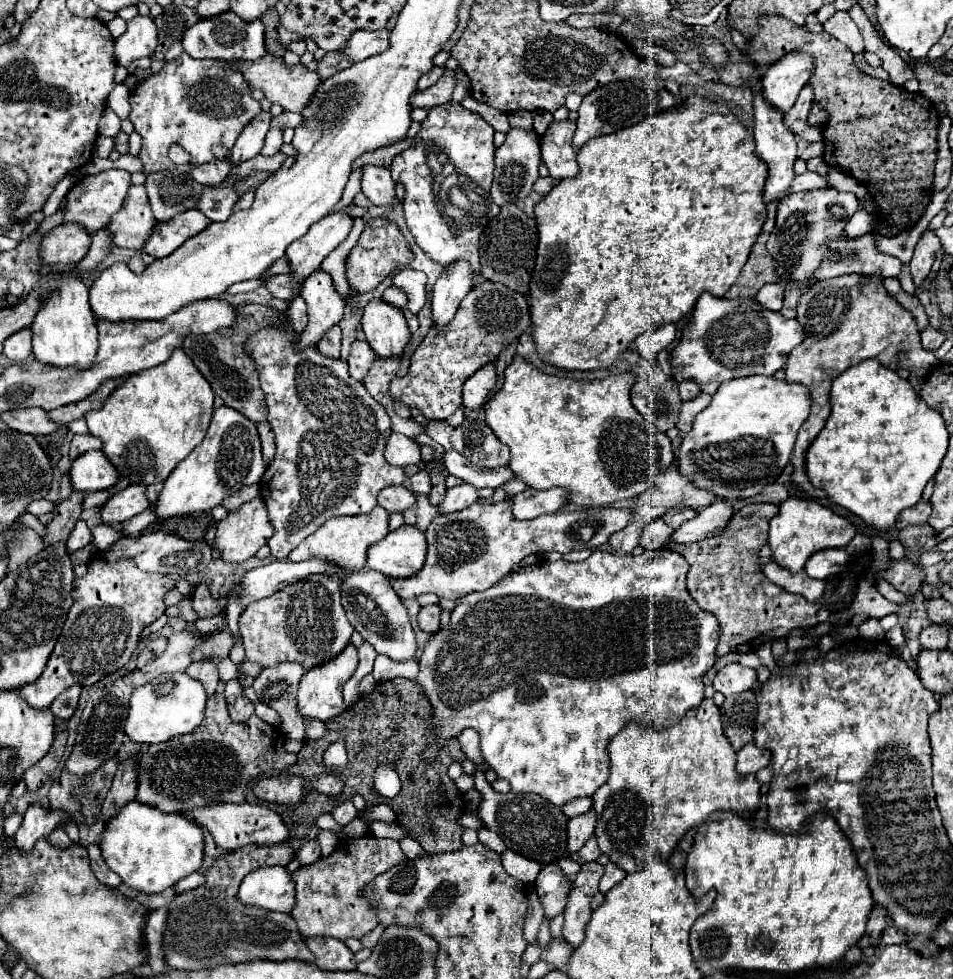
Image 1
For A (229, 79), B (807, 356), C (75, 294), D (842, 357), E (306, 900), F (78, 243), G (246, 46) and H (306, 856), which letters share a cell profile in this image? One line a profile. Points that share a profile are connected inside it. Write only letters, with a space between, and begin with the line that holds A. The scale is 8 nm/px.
A
B D
C
E
F
G
H

